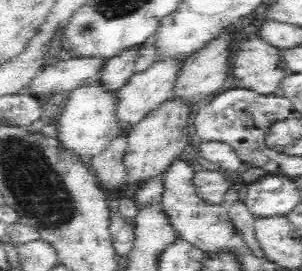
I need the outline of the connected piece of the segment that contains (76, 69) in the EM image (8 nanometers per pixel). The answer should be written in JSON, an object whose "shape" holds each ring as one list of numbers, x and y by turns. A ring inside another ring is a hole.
{"shape":[[63,58,52,65,46,65,34,74,24,84,24,88,18,90,18,94,48,94,48,92,60,92,60,90,73,91,81,86,81,82,88,78,98,76,102,61,92,58,70,59]]}

